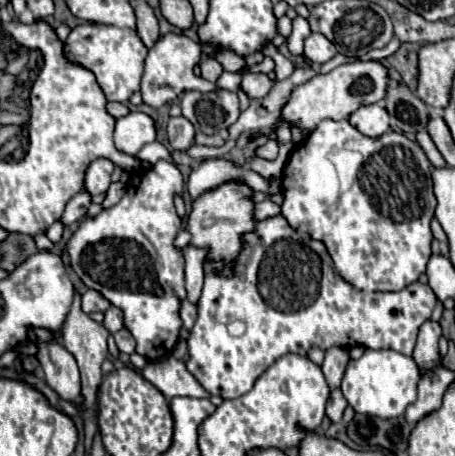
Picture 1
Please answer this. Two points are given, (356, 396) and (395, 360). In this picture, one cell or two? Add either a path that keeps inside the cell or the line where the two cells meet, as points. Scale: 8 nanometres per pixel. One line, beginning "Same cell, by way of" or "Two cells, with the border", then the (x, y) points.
Same cell, by way of (355, 391), (367, 375), (397, 376)

